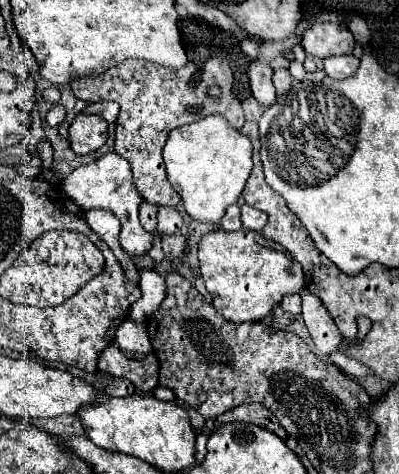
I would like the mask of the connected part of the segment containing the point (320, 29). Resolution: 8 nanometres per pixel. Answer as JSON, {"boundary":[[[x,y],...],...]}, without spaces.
{"boundary":[[[313,23],[303,33],[303,49],[315,57],[349,55],[355,49],[355,39],[343,23]]]}

